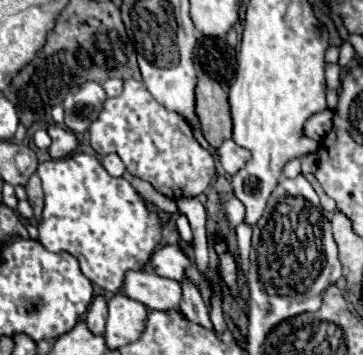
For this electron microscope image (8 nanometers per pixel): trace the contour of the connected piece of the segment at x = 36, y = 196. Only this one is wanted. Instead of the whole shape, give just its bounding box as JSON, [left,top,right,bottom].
[25,175,43,221]

